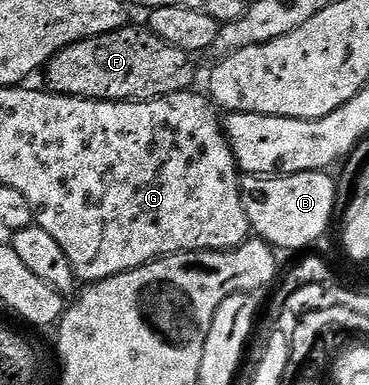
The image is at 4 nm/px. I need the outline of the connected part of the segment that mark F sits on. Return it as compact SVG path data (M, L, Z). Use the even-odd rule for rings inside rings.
M126 26L111 34L99 34L75 42L55 53L43 69L48 91L59 96L82 96L84 100L154 100L176 92L187 92L194 87L193 60L190 53L179 50L163 38L159 38L148 27Z

